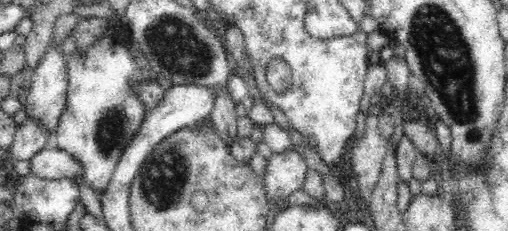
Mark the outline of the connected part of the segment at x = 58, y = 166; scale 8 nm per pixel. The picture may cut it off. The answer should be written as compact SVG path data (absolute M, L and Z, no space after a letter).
M42 149L32 155L30 173L47 180L78 179L83 177L84 167L80 161L62 149Z

